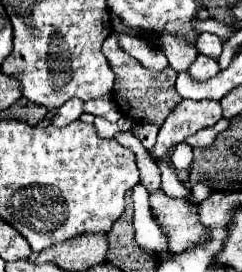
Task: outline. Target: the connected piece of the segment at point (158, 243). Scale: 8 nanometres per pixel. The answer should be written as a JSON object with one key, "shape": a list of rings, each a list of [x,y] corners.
{"shape":[[[137,184],[133,188],[133,204],[135,204],[135,216],[133,216],[135,244],[141,250],[153,252],[153,254],[167,250],[167,238],[153,220],[153,214],[149,210],[149,194],[143,188],[143,184]]]}

